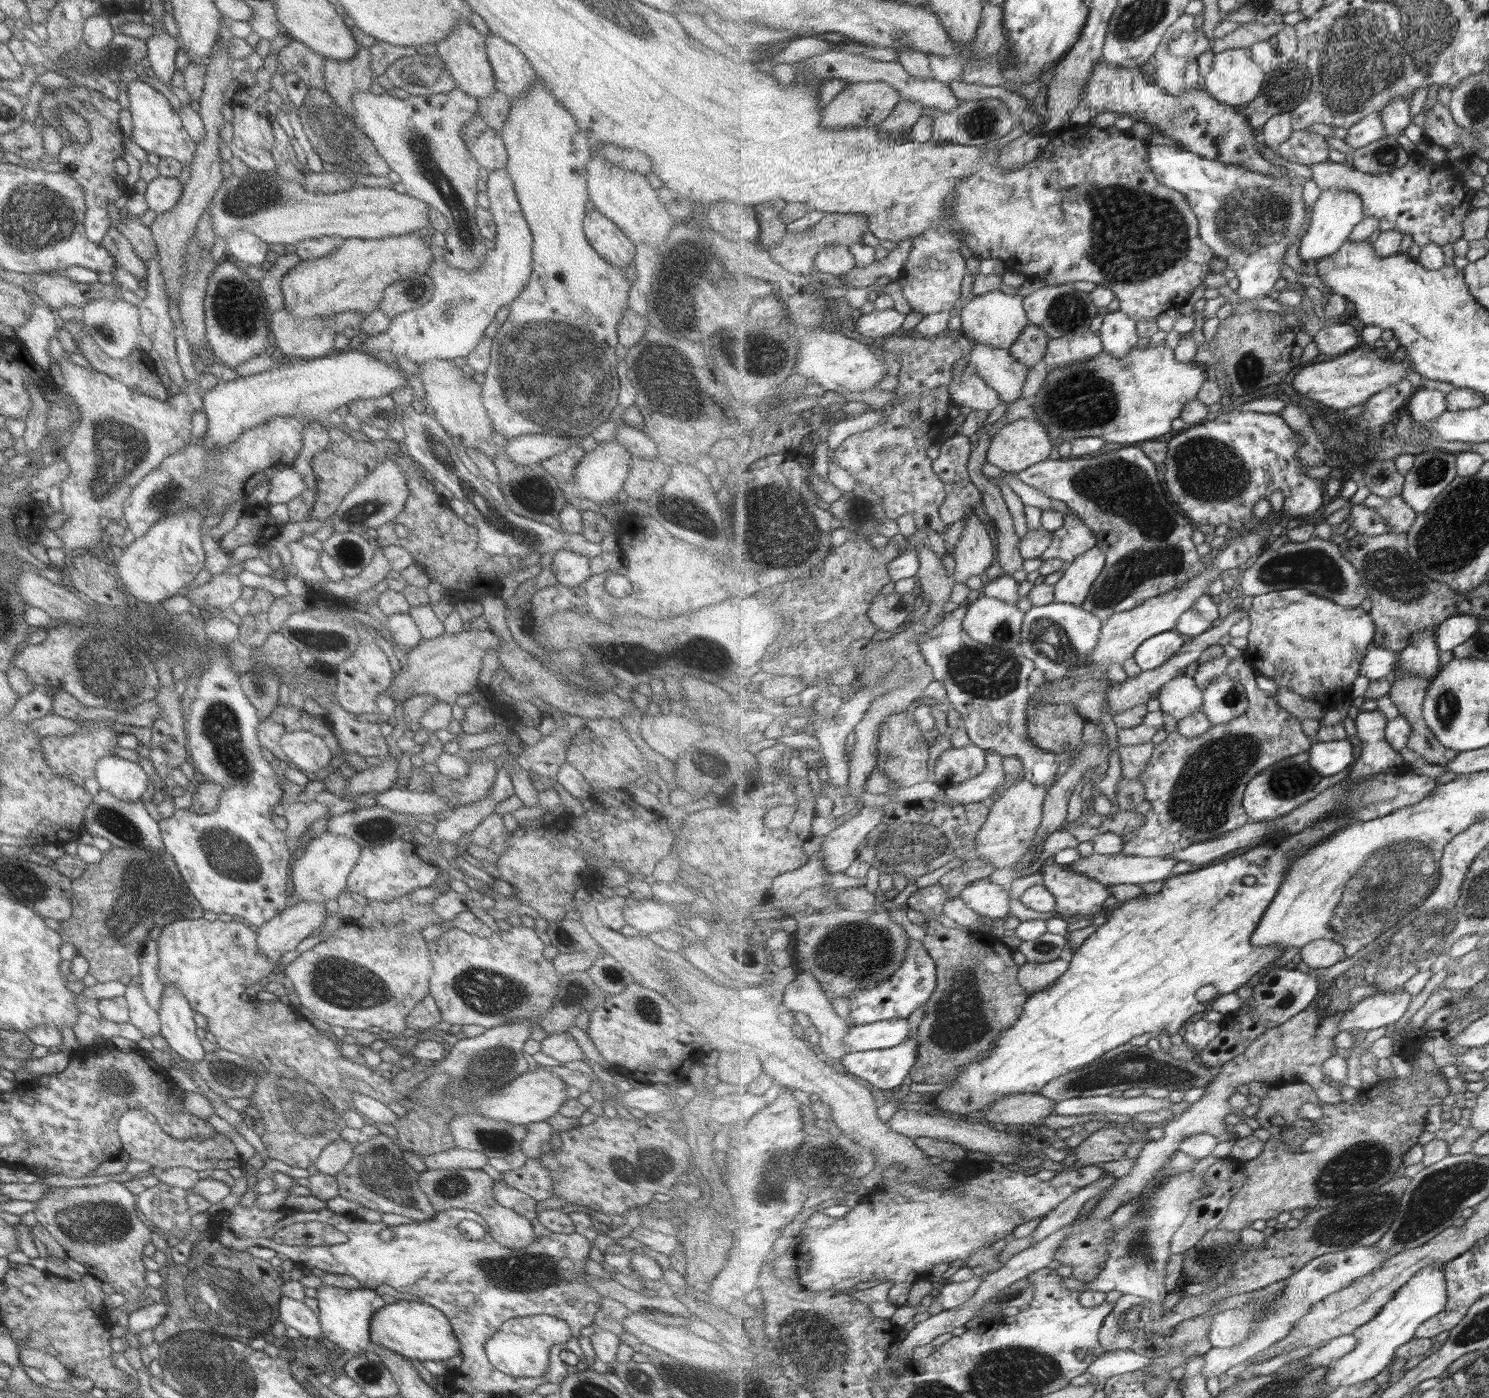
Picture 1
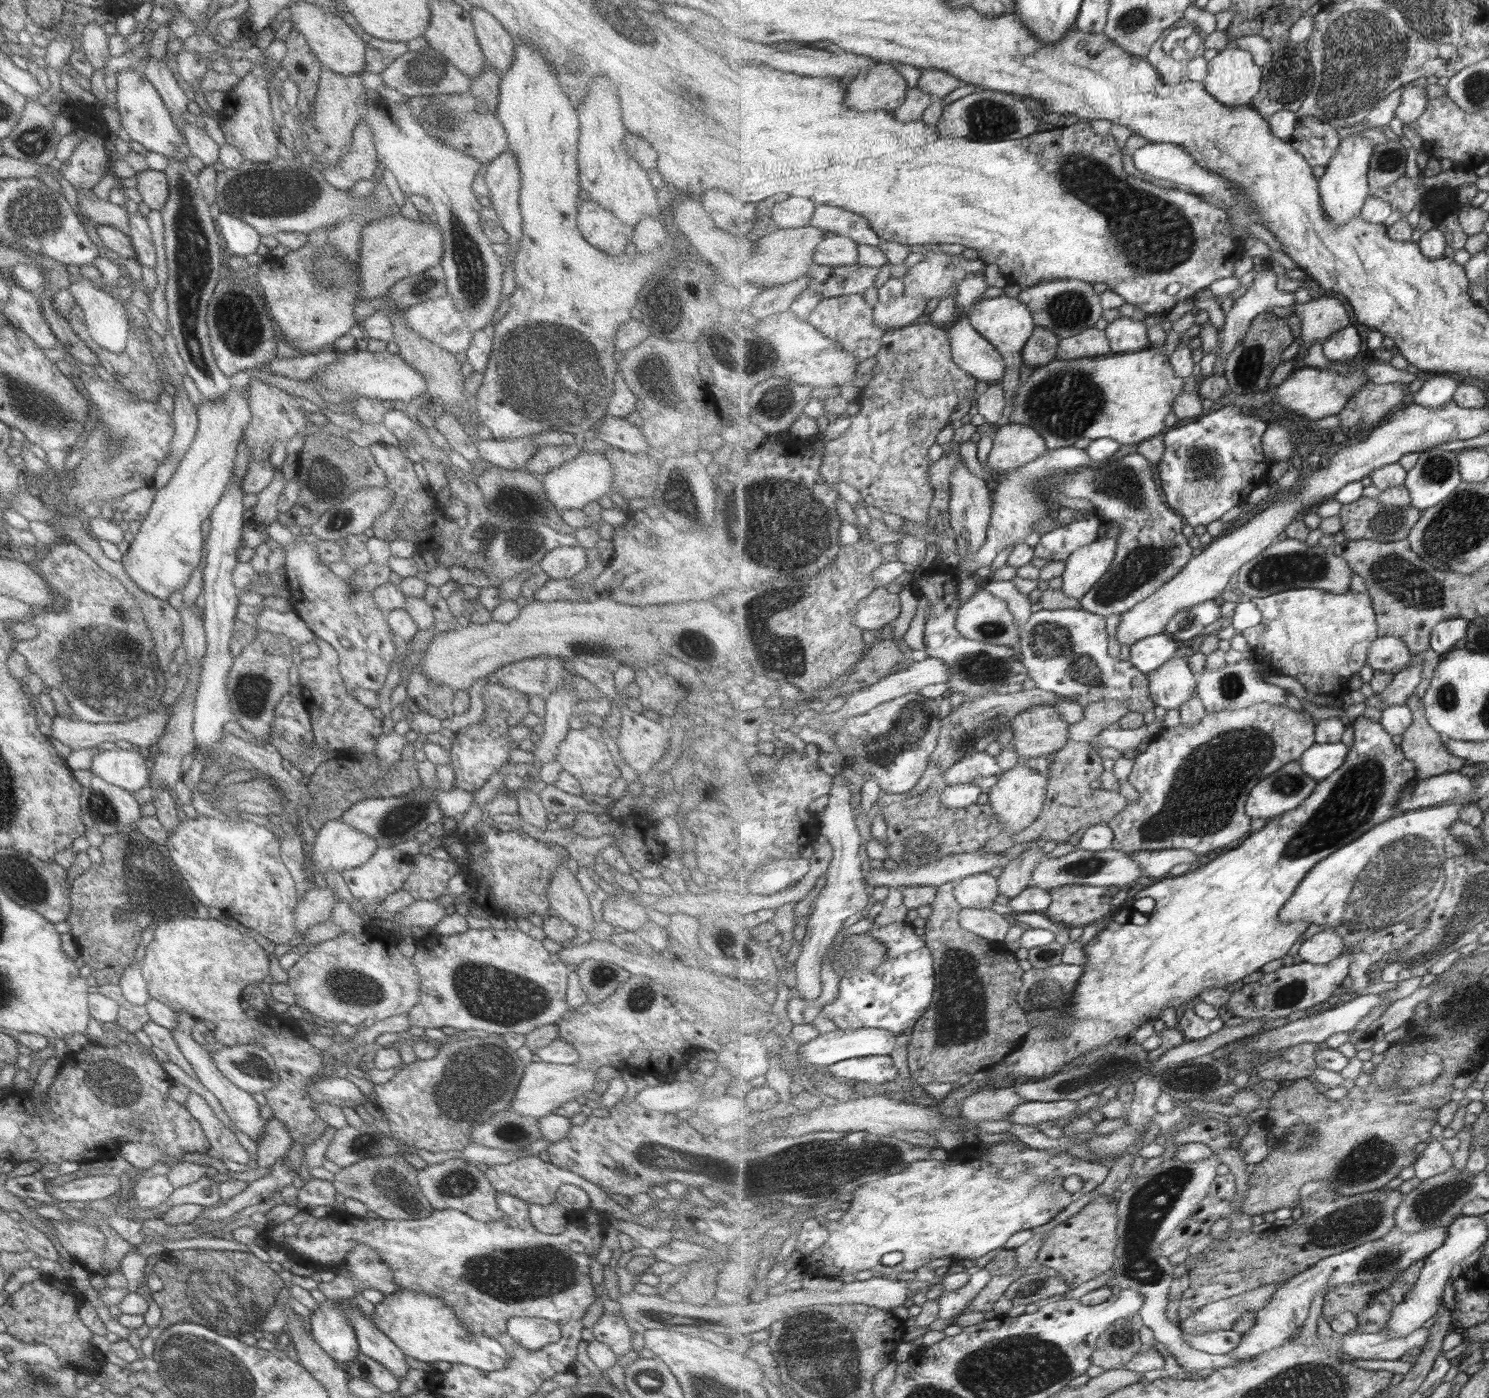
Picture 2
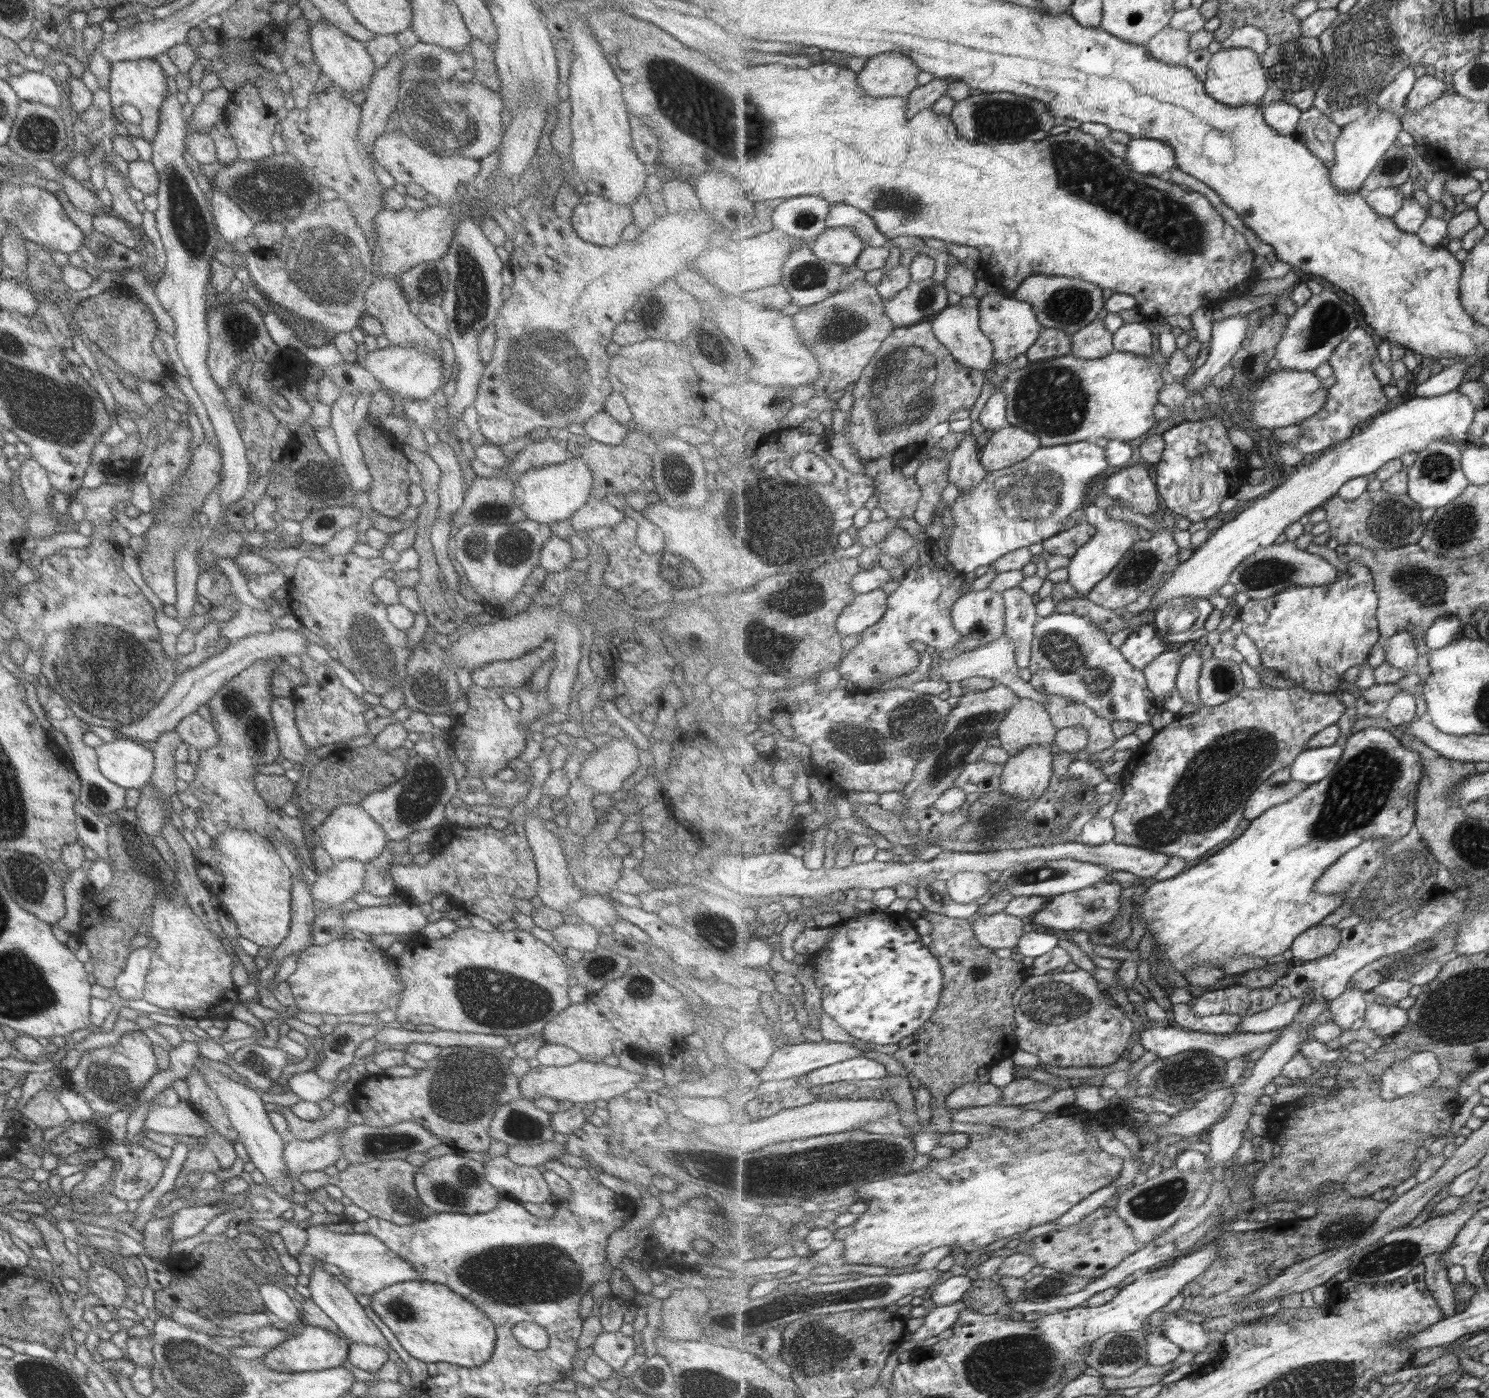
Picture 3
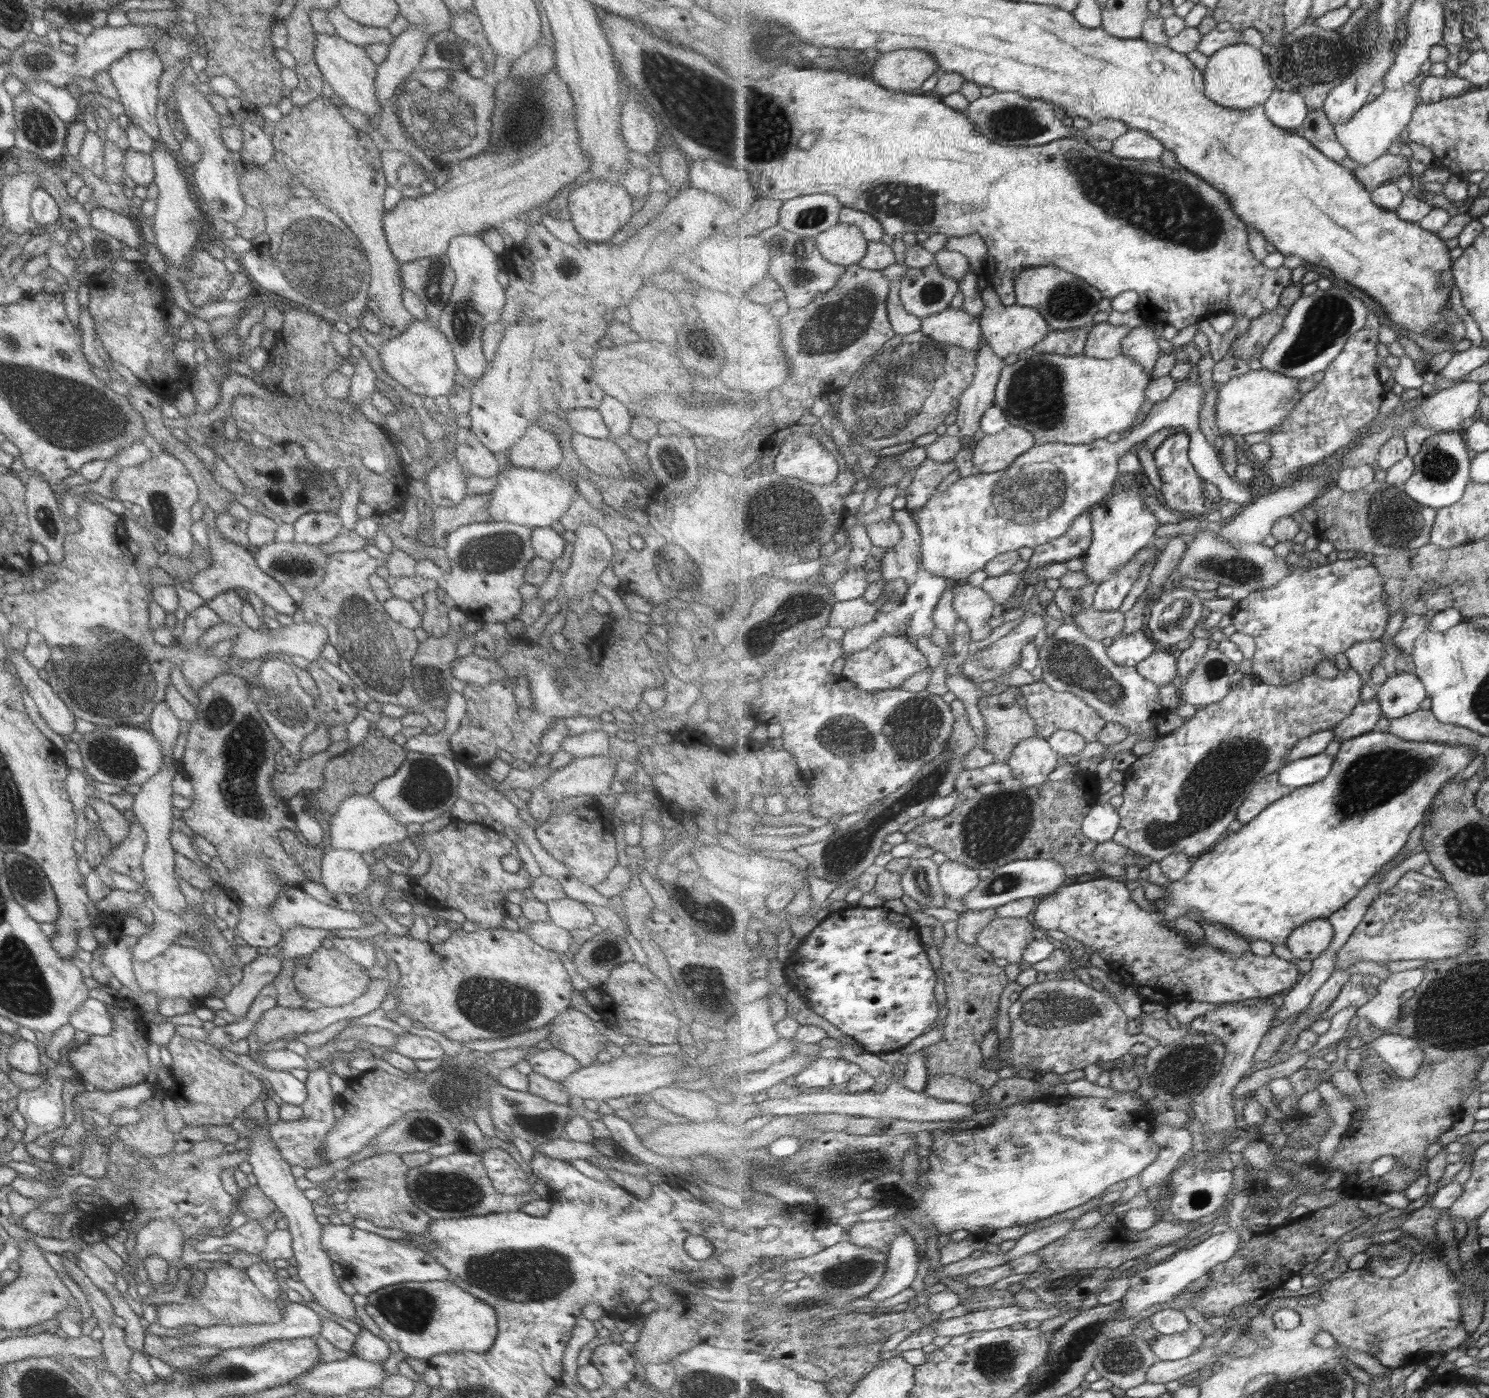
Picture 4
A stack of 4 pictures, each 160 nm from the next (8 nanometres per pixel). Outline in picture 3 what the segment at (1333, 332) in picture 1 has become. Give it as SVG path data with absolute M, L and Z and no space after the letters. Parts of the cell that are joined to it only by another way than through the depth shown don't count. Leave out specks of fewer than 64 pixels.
M1357 327L1349 338L1334 350L1328 363L1332 367L1336 382L1328 388L1327 405L1321 413L1299 425L1304 430L1292 441L1295 448L1306 454L1308 459L1317 457L1318 452L1325 453L1325 448L1335 447L1349 440L1359 432L1357 429L1361 424L1374 420L1387 410L1391 400L1387 398L1383 384L1371 367L1371 360L1378 355L1379 344L1365 327Z

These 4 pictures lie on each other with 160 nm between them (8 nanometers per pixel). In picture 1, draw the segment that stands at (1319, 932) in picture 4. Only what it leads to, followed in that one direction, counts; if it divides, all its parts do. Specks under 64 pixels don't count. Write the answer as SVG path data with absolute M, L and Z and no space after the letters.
M1319 939L1304 947L1297 957L1311 968L1331 968L1347 958L1347 950L1339 942Z

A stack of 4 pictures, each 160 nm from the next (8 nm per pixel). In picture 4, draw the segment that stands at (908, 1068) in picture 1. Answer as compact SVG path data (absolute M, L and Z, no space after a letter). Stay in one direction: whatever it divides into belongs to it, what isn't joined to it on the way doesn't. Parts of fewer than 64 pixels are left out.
M815 1057L810 1065L792 1079L791 1087L807 1088L808 1090L823 1090L843 1086L861 1073L862 1066L843 1058L832 1059Z

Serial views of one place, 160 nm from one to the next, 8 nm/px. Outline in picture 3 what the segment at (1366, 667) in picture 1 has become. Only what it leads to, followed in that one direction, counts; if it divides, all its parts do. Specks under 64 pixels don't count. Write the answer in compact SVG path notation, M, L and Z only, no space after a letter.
M1403 631L1382 640L1386 662L1403 670L1414 669L1420 652L1415 645L1415 636Z

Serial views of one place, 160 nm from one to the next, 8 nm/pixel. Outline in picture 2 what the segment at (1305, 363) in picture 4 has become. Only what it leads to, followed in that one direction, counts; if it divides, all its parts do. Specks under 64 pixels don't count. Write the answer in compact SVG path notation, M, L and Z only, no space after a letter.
M1322 296L1292 306L1301 319L1300 339L1308 349L1318 340L1321 345L1331 336L1351 324L1347 306L1337 298Z

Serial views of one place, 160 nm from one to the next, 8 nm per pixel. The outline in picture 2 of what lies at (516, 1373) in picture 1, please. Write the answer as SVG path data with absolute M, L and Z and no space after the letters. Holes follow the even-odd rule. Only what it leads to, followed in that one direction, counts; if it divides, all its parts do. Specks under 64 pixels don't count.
M396 1289L374 1304L372 1313L367 1317L404 1356L419 1362L431 1364L441 1361L452 1366L463 1364L483 1372L501 1370L509 1363L509 1356L497 1341L483 1335L471 1335L461 1326L450 1306L440 1298L422 1292ZM512 1317L508 1331L512 1340L525 1351L540 1351L559 1338L559 1325L539 1317Z

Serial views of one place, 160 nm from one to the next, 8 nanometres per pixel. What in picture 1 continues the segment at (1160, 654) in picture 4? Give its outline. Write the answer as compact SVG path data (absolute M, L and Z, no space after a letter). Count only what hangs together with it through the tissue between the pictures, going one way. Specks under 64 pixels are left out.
M1175 677L1165 683L1160 690L1158 700L1161 710L1172 715L1177 721L1204 711L1204 690L1199 688L1194 677Z

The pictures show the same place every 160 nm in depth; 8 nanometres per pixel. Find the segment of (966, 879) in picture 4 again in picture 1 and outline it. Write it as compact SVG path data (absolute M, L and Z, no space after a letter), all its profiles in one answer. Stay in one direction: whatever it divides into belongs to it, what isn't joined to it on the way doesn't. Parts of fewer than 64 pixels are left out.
M986 878L966 887L960 894L969 909L999 924L1010 916L1011 898L1007 887L992 884Z

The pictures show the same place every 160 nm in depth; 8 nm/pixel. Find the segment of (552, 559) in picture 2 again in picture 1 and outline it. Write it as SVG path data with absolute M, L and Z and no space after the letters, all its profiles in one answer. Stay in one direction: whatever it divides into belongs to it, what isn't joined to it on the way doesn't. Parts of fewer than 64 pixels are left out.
M568 550L556 551L549 566L556 582L569 588L579 586L591 576L588 559Z

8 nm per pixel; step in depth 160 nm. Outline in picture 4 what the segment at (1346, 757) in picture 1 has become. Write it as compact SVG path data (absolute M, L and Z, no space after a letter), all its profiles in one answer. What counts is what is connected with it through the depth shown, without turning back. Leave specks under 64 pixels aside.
M1325 753L1289 762L1278 773L1285 786L1298 789L1323 780L1331 771L1335 757Z

